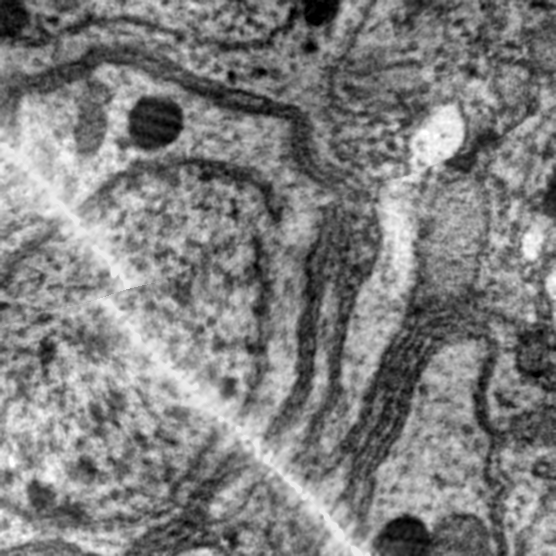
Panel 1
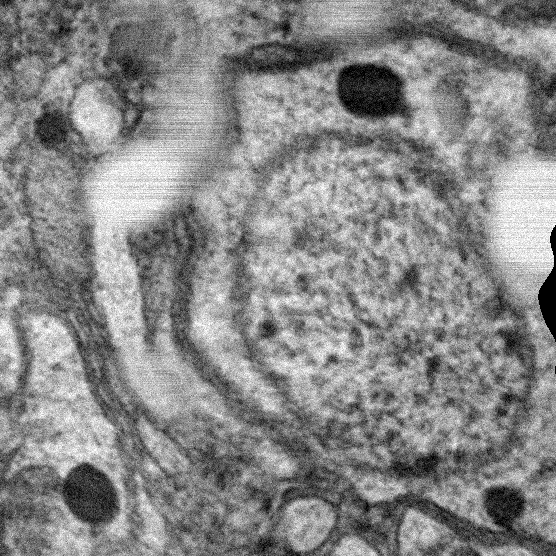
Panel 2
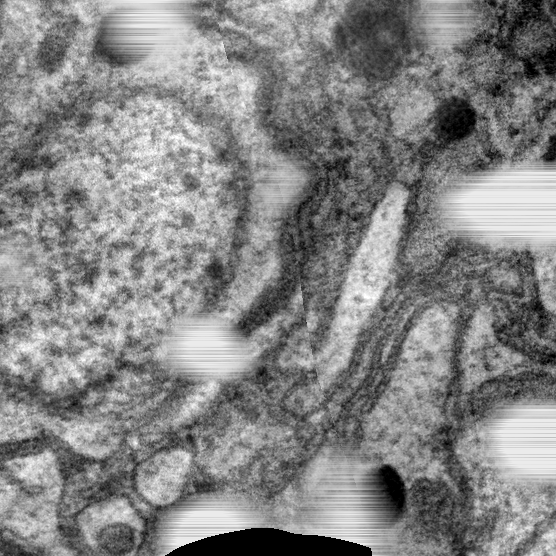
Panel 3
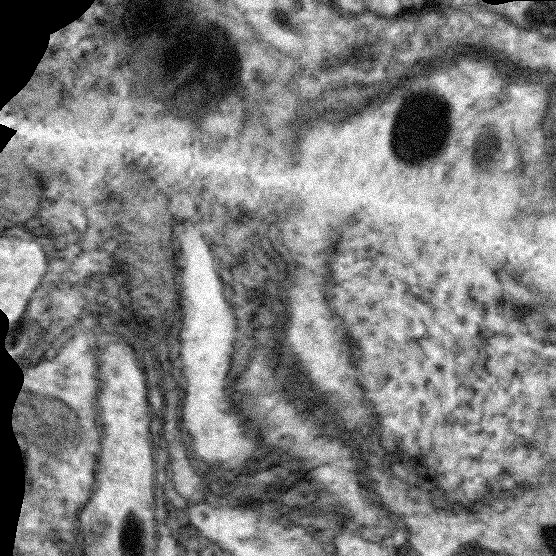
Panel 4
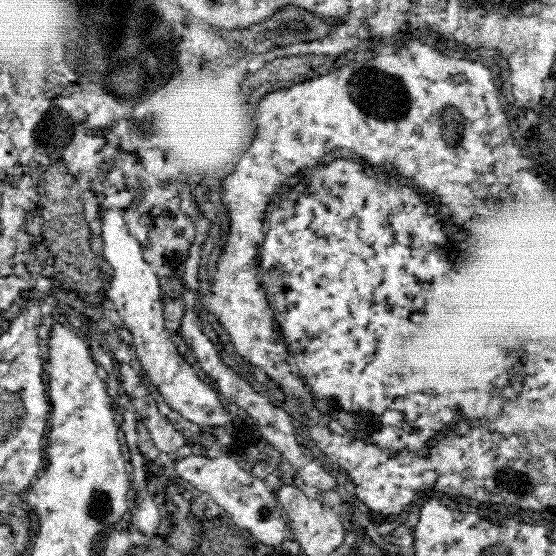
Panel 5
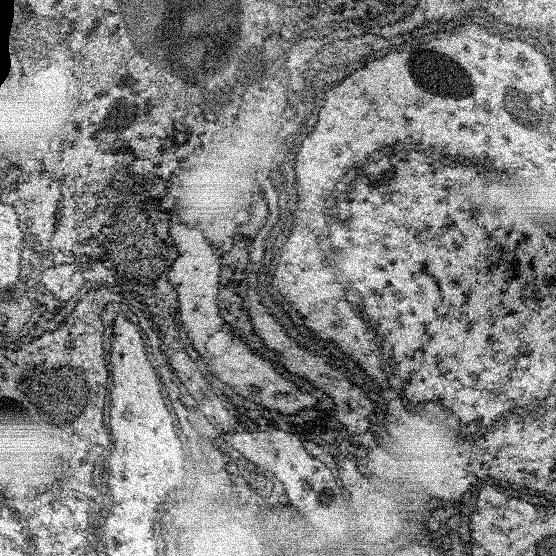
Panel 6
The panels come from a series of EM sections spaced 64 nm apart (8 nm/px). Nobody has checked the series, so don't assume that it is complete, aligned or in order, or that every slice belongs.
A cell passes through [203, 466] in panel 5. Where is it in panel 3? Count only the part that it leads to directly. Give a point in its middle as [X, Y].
[238, 452]

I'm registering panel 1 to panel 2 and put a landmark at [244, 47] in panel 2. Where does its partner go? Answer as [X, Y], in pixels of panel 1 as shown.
[272, 98]

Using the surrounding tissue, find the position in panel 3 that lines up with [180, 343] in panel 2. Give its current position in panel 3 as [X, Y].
[289, 293]

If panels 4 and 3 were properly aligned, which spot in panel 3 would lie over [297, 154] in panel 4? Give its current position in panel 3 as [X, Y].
[258, 96]

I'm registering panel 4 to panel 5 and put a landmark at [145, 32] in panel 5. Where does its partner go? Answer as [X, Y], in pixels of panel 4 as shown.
[209, 50]

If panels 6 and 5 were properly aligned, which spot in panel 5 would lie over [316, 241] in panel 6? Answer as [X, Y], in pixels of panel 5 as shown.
[257, 255]

